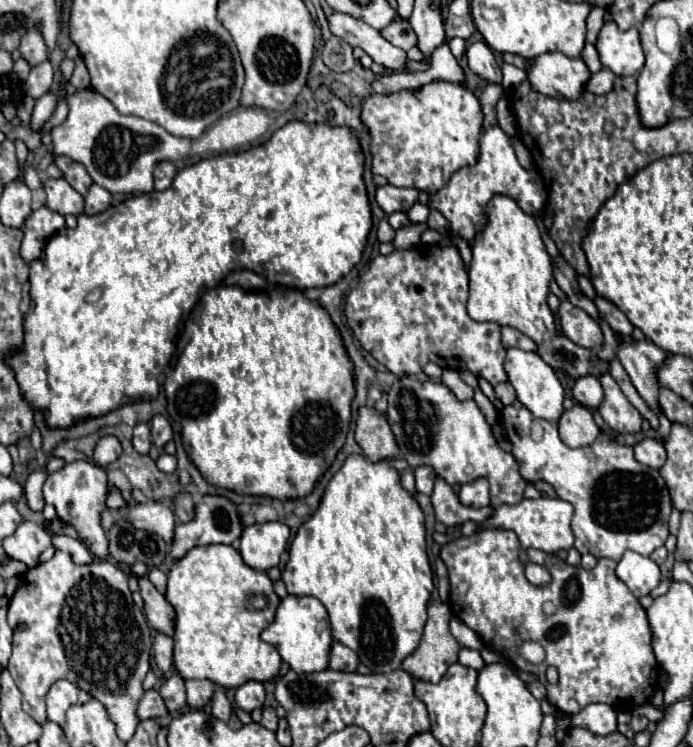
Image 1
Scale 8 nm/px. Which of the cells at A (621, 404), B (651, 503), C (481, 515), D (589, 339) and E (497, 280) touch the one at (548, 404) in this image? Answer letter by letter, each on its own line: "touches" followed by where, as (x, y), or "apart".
A: apart
B: touches (539, 417)
C: apart
D: apart
E: touches (545, 362)

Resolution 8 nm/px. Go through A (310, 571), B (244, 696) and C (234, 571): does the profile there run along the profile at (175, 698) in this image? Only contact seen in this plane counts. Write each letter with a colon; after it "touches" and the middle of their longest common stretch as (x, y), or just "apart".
A: apart
B: apart
C: touches (179, 673)

